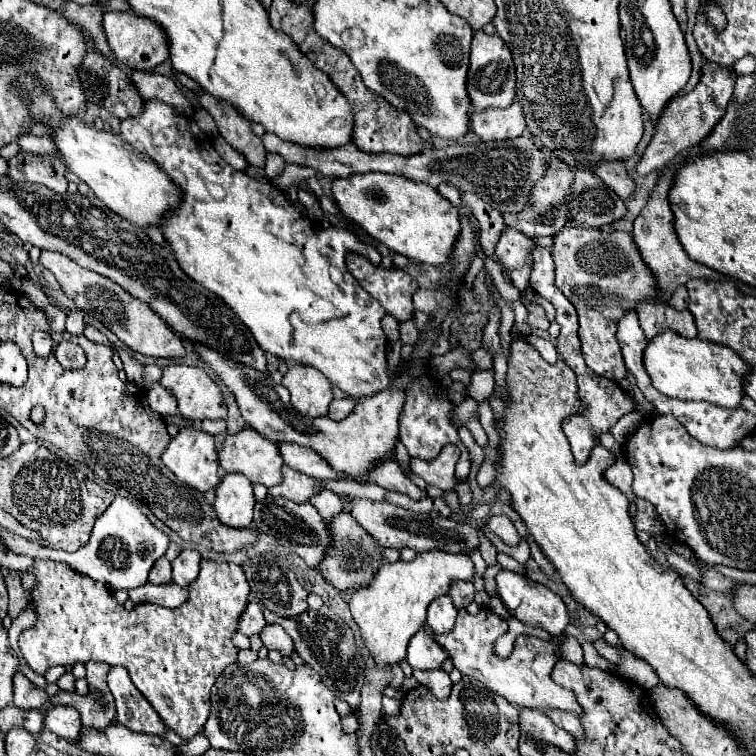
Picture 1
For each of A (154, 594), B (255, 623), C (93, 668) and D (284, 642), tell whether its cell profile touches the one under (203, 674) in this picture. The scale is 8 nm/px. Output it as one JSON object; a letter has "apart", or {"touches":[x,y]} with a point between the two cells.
{"A":{"touches":[168,607]},"B":{"touches":[241,614]},"C":{"touches":[99,660]},"D":"apart"}

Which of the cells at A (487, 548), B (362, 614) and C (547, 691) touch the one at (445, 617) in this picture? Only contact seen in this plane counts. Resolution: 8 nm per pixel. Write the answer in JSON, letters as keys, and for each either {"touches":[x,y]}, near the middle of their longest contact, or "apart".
{"A":"apart","B":{"touches":[428,607]},"C":{"touches":[452,627]}}

